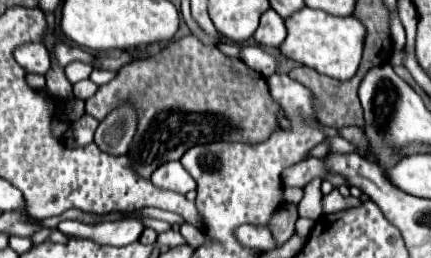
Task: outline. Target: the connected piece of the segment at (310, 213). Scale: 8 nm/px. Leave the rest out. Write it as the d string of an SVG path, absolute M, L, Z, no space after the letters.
M315 177L307 187L305 187L305 197L301 199L299 207L299 217L309 217L313 221L317 221L323 215L322 209L322 193L320 190L323 179Z

